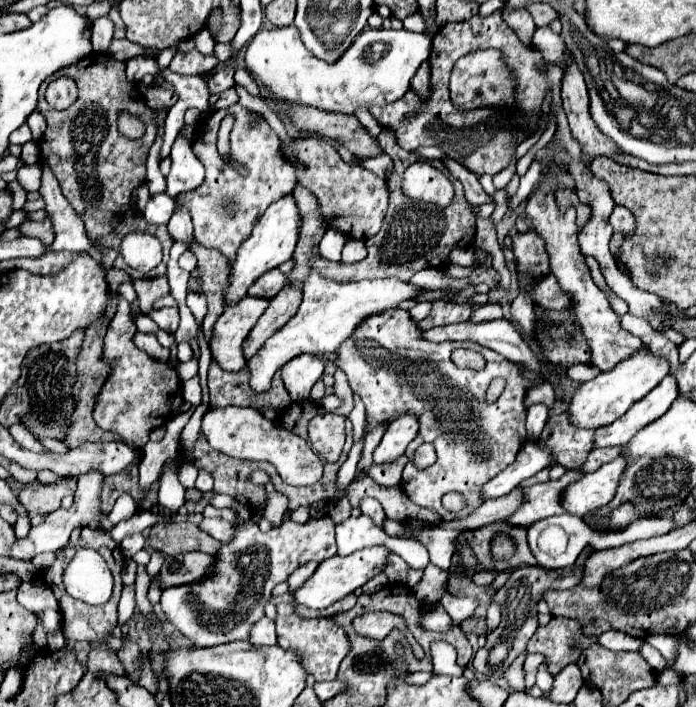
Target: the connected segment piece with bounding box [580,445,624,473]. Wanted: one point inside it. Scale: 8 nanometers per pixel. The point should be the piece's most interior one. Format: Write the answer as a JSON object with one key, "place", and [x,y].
{"place":[597,457]}

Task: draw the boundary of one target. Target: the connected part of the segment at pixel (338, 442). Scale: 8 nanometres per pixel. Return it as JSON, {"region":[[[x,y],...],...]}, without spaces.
{"region":[[[333,413],[318,414],[310,421],[310,441],[312,447],[328,461],[338,461],[342,453],[342,433],[345,433],[346,419]]]}

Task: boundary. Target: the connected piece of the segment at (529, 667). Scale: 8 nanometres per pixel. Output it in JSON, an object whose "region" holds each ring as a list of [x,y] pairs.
{"region":[[[529,653],[524,662],[525,671],[525,687],[532,687],[535,685],[536,673],[538,672],[538,667],[543,663],[544,656],[541,654],[531,654]]]}

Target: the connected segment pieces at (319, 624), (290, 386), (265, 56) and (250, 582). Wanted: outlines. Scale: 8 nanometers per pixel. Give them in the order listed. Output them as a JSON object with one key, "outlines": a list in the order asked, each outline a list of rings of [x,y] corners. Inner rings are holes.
{"outlines":[[[[282,599],[278,603],[278,619],[276,619],[278,645],[282,649],[294,649],[302,657],[304,669],[314,675],[316,681],[332,681],[336,679],[336,671],[344,655],[348,653],[348,637],[332,619],[300,619],[294,613],[294,601]]],[[[300,355],[282,367],[284,385],[292,401],[306,401],[312,385],[322,377],[324,363],[318,355]]],[[[288,25],[258,31],[248,43],[244,61],[252,77],[278,99],[330,113],[354,115],[358,107],[386,107],[402,99],[418,67],[430,57],[430,49],[430,37],[422,33],[406,29],[364,29],[338,61],[326,63],[312,57],[304,49],[300,31]]],[[[330,515],[310,517],[306,523],[286,521],[262,533],[252,519],[238,519],[234,539],[220,543],[210,573],[200,581],[168,587],[162,591],[162,611],[166,619],[194,647],[212,647],[230,641],[250,641],[252,627],[264,617],[272,589],[286,581],[290,573],[308,561],[324,561],[336,555],[334,521]]]]}

